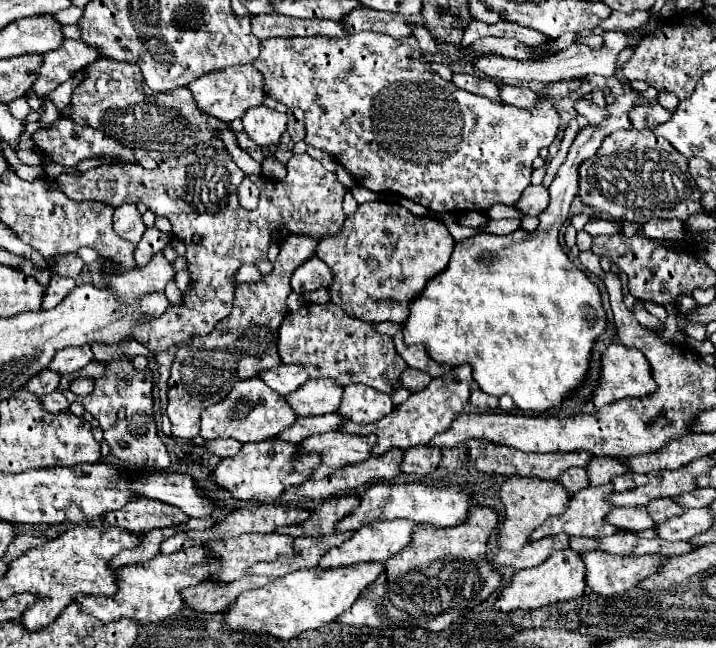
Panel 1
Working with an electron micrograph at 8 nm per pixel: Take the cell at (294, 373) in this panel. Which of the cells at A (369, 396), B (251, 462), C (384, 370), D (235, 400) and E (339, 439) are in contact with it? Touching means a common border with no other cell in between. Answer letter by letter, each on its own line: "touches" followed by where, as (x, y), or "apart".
A: apart
B: apart
C: touches (301, 365)
D: touches (269, 386)
E: apart

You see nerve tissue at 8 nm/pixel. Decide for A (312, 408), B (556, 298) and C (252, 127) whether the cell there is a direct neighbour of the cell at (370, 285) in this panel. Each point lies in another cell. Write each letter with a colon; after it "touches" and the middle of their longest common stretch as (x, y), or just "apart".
A: apart
B: touches (427, 282)
C: apart

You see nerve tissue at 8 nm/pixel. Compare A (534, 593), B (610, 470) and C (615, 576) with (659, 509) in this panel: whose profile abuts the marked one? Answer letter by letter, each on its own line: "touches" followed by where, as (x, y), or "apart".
A: apart
B: apart
C: apart

